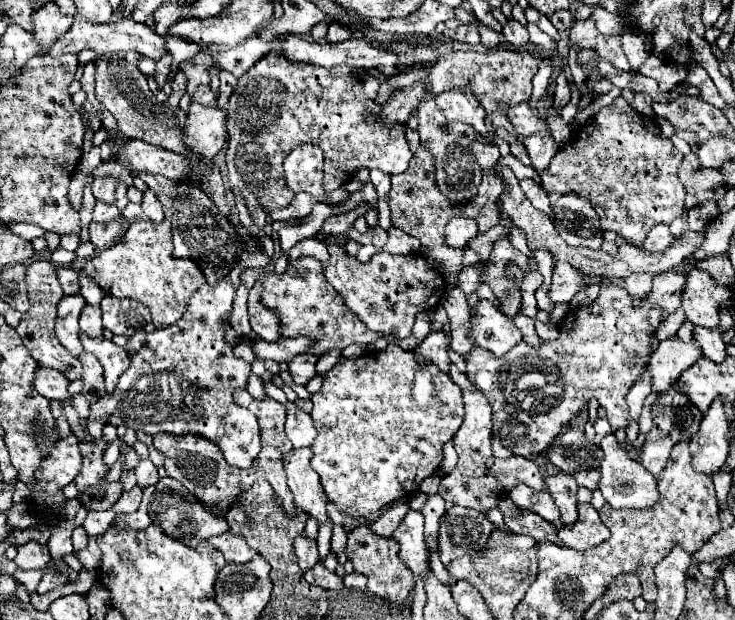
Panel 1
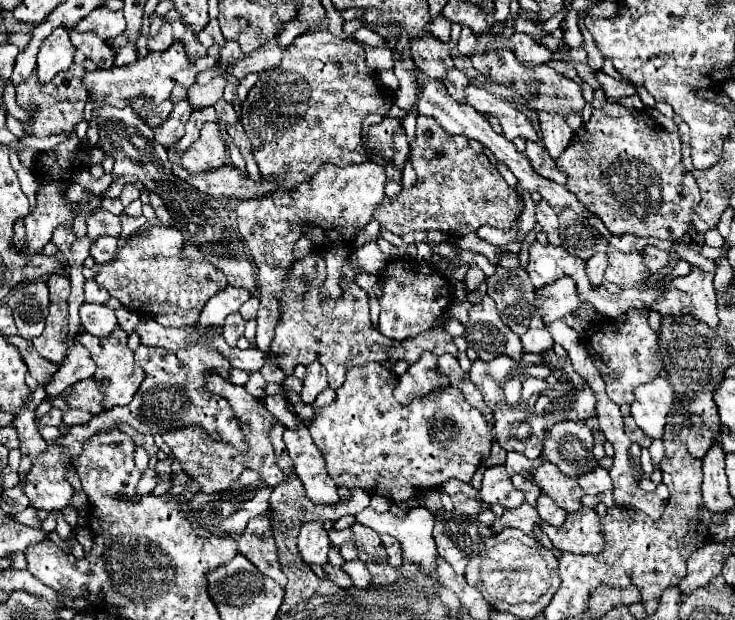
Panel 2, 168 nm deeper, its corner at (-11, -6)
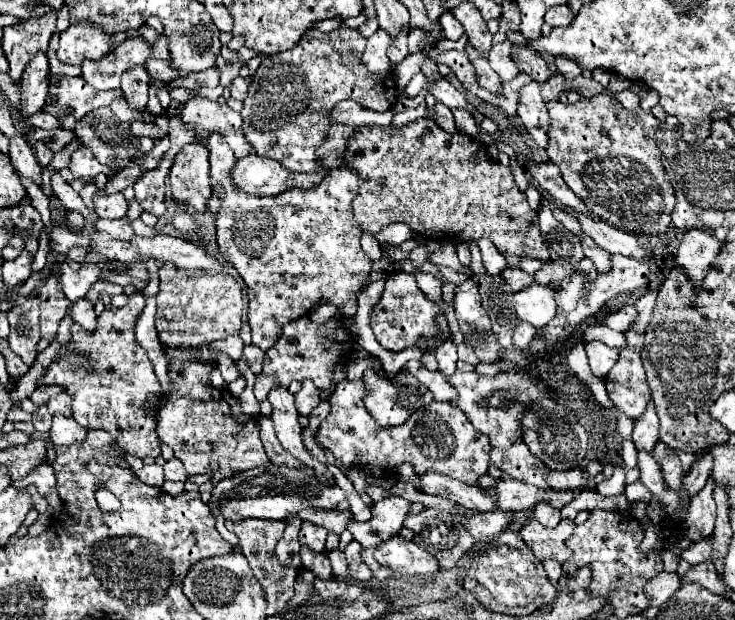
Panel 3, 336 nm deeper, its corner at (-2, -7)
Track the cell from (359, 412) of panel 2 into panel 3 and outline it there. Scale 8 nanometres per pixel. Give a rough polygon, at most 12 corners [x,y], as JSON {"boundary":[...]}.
{"boundary":[[344,379],[316,439],[346,467],[478,485],[490,443],[452,403],[384,429]]}

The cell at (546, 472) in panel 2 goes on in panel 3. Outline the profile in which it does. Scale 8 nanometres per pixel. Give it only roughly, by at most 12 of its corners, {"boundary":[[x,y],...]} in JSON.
{"boundary":[[522,441],[492,449],[508,477],[546,489],[546,467]]}

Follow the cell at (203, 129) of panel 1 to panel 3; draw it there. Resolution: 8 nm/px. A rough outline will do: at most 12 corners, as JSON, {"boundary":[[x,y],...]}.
{"boundary":[[208,147],[178,151],[172,199],[206,211],[212,195]]}

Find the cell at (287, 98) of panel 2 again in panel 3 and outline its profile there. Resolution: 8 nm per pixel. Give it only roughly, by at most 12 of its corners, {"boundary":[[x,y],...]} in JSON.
{"boundary":[[340,27],[264,57],[244,135],[288,171],[316,171],[330,109],[388,111],[394,73]]}

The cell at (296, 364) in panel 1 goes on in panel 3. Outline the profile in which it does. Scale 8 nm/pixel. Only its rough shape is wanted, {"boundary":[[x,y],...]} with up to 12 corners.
{"boundary":[[310,379],[296,393],[298,413],[308,417],[320,391]]}

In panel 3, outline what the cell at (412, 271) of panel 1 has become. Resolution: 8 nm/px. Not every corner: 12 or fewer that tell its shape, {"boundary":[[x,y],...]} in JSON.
{"boundary":[[390,273],[370,315],[396,353],[438,333],[440,305],[412,273]]}

